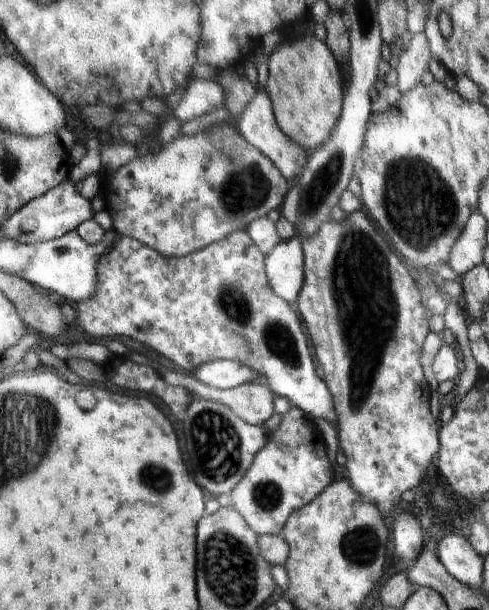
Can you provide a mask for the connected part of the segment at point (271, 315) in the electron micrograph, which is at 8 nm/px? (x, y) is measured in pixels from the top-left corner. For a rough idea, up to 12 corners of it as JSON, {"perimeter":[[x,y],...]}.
{"perimeter":[[246,231],[165,257],[121,236],[78,302],[184,370],[230,359],[337,425]]}

